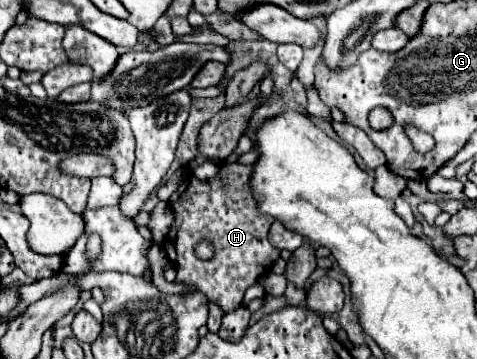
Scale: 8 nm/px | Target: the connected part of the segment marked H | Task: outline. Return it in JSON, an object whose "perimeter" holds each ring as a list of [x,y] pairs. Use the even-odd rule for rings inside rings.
{"perimeter":[[[222,163],[214,179],[202,181],[194,175],[186,175],[186,181],[168,199],[174,221],[162,247],[178,271],[176,283],[196,287],[224,311],[238,309],[244,291],[266,275],[280,257],[280,251],[268,241],[268,229],[274,219],[256,211],[256,199],[252,187],[248,187],[248,175],[252,175],[252,165]],[[202,239],[214,243],[216,257],[212,261],[200,261],[194,255],[194,245]]]}

